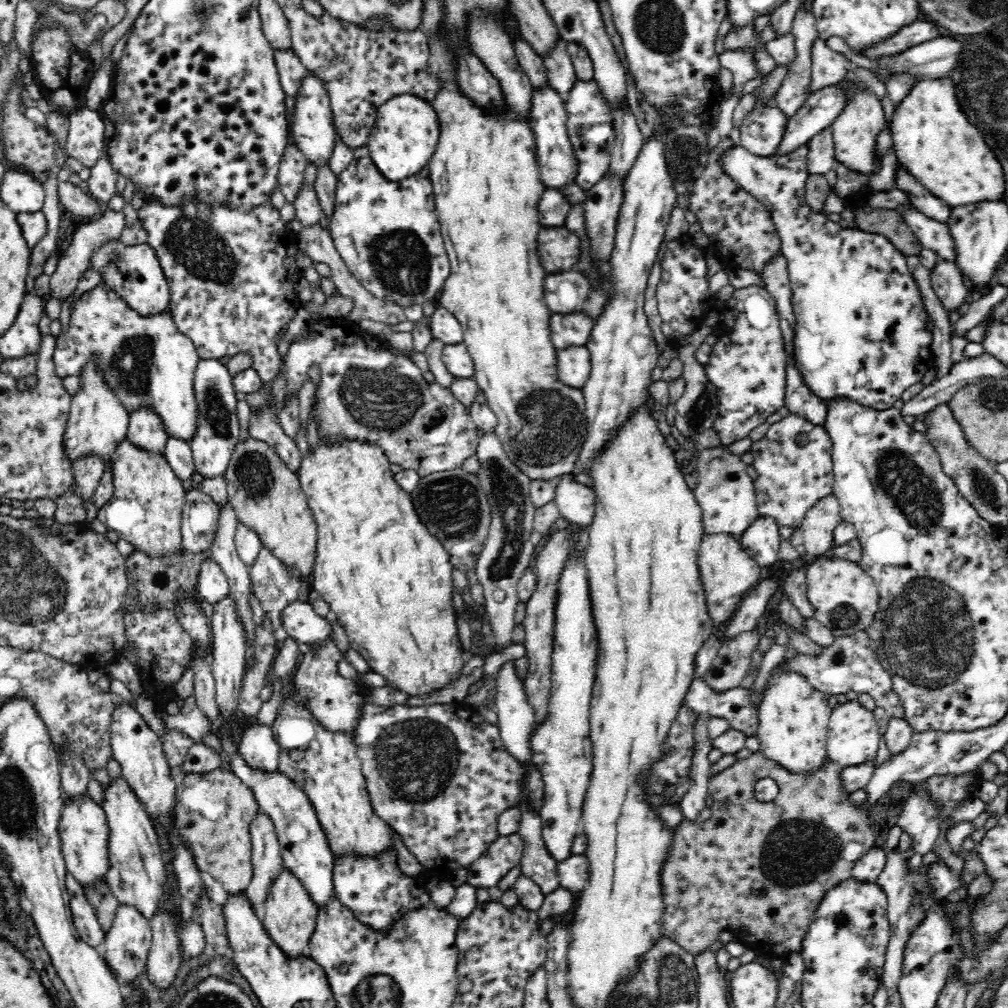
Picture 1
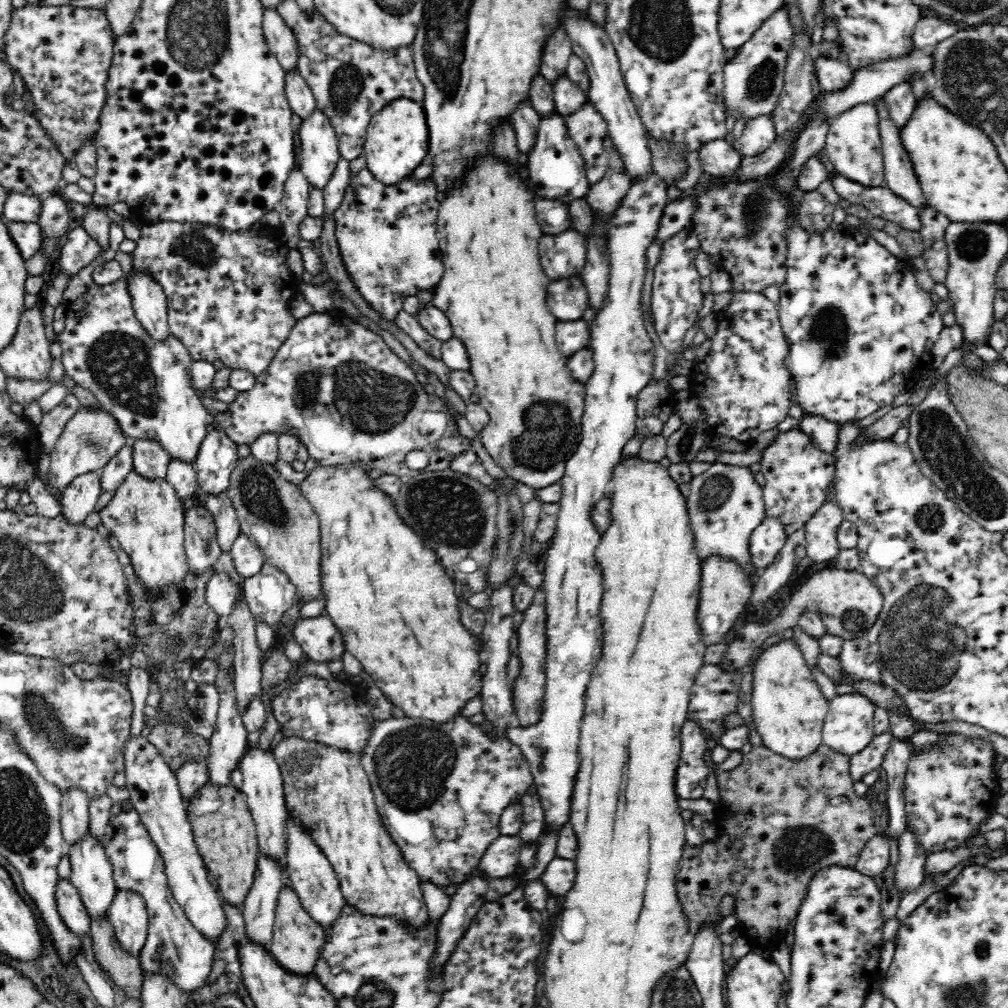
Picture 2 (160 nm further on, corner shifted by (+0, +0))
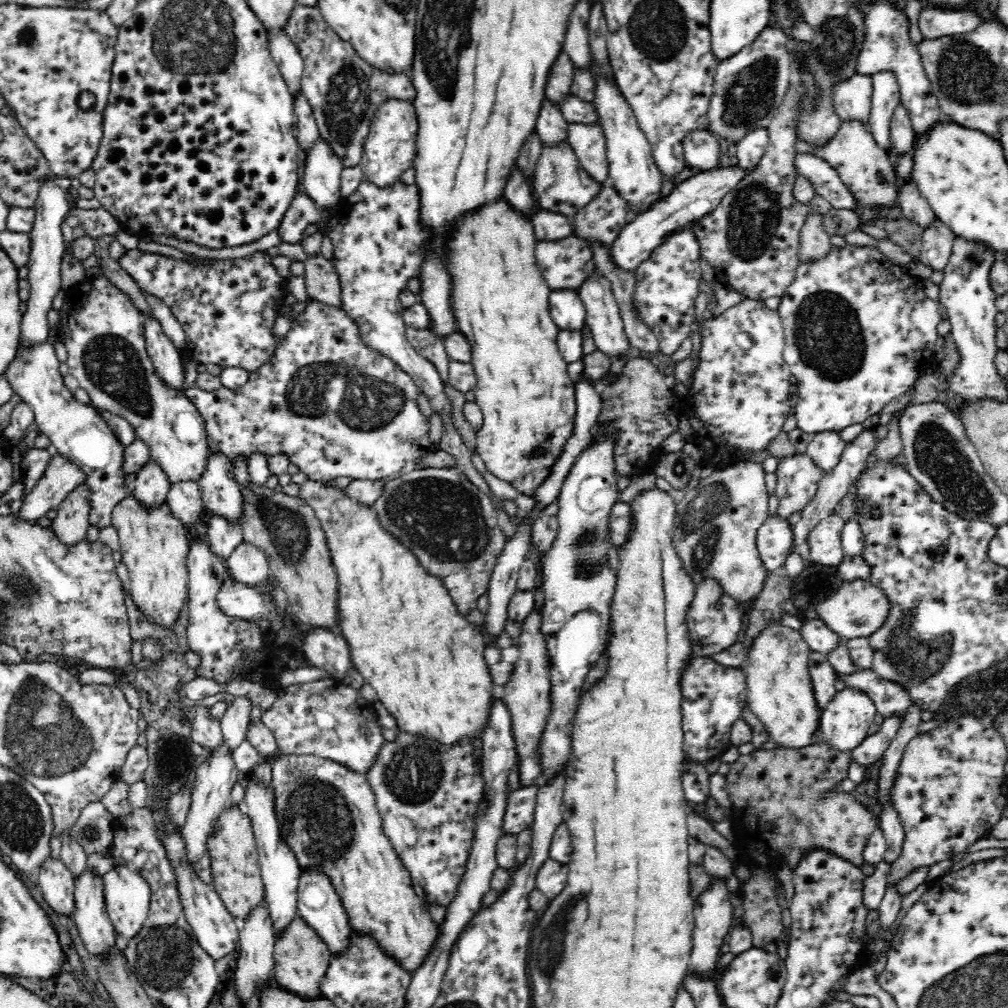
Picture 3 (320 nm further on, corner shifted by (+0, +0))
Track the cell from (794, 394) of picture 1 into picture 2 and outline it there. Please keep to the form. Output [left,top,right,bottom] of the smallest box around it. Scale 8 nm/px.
[801,415,840,454]

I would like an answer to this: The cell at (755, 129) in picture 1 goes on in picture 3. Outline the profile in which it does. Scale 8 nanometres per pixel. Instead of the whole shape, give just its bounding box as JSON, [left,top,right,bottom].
[736,128,769,172]

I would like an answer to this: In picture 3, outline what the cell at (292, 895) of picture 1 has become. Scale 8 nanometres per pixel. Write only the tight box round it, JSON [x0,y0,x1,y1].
[273,917,331,999]

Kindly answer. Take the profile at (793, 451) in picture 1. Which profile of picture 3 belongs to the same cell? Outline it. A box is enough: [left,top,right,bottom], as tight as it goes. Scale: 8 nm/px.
[775,454,824,519]

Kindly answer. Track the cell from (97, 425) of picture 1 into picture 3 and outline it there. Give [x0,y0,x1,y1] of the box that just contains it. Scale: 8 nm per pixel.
[16,452,84,524]

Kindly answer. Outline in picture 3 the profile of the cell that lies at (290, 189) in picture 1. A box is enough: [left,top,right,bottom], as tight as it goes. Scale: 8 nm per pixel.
[278,192,322,245]

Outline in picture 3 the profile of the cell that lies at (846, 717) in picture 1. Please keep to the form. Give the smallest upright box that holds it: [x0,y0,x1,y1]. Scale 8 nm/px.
[820,687,877,752]

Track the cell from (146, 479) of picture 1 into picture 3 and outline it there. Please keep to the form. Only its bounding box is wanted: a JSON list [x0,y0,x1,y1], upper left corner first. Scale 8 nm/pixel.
[111,494,190,627]

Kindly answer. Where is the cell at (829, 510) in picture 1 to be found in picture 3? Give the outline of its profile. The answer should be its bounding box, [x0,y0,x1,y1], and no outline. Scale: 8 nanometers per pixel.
[807,514,844,566]

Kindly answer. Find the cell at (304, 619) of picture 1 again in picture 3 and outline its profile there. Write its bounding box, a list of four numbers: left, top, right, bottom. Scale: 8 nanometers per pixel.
[303,627,352,682]

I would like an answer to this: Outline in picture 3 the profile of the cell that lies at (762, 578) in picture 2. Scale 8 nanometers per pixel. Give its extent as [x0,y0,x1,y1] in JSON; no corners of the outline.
[793,428,876,548]

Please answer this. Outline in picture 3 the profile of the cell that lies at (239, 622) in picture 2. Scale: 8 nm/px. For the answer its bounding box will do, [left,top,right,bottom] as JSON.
[220,696,252,754]

